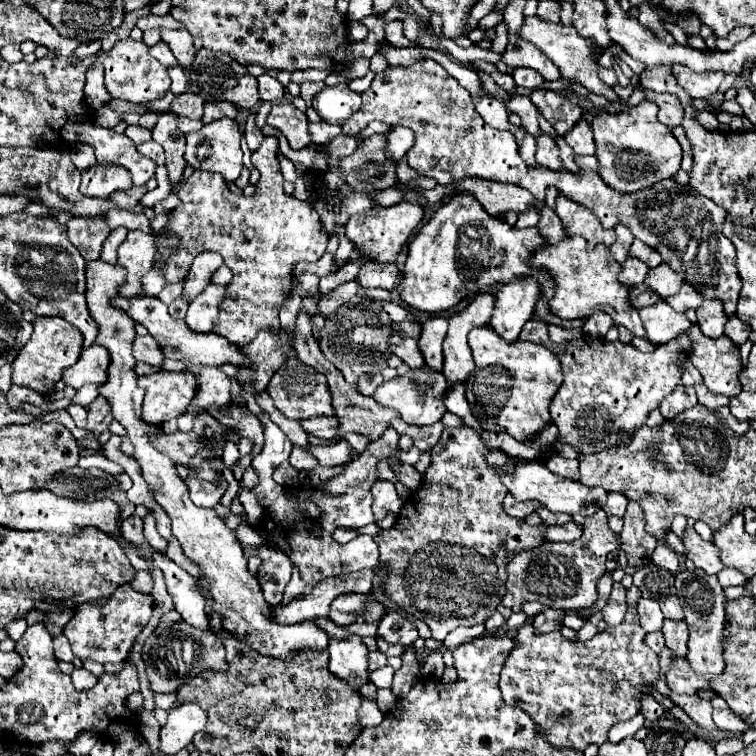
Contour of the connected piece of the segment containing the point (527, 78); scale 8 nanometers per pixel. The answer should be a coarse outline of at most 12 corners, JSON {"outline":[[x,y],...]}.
{"outline":[[514,69],[516,85],[538,89],[544,79],[532,69]]}

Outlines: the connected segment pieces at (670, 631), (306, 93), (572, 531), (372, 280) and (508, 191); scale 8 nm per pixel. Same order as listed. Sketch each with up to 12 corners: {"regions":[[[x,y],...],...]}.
{"regions":[[[664,619],[662,633],[674,655],[688,653],[688,625]],[[306,81],[300,85],[304,101],[310,105],[312,95],[324,89],[324,83]],[[574,521],[552,525],[546,533],[548,541],[580,539],[582,527]],[[366,263],[358,283],[394,291],[402,273],[394,263]],[[466,179],[454,193],[472,193],[496,217],[542,211],[530,191],[508,183]]]}

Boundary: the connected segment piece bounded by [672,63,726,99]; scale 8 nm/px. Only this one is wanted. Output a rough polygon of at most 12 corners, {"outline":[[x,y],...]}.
{"outline":[[672,65],[676,81],[694,97],[716,95],[722,71],[694,73]]}

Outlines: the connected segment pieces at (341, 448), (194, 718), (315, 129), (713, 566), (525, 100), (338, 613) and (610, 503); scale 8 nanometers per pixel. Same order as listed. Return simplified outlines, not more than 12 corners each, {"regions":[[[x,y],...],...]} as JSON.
{"regions":[[[346,439],[330,445],[306,445],[324,467],[350,461]],[[180,705],[160,729],[160,751],[176,755],[206,725],[198,705]],[[324,121],[310,123],[312,143],[326,145],[342,125]],[[686,527],[686,557],[708,575],[724,571],[720,551]],[[510,95],[508,111],[522,119],[522,127],[534,137],[540,135],[536,107],[526,95]],[[370,595],[334,599],[328,617],[340,627],[360,617],[378,623],[386,607]],[[610,493],[604,503],[606,515],[624,517],[628,499],[620,493]]]}

